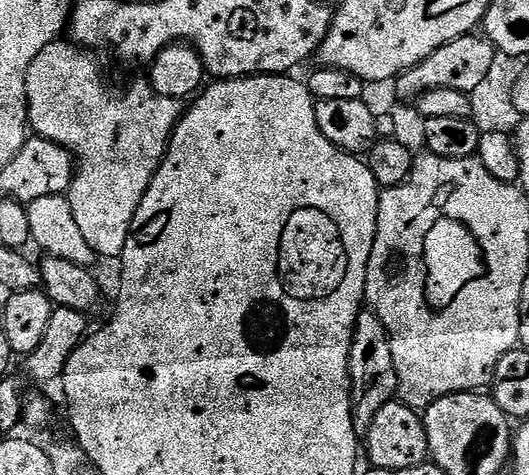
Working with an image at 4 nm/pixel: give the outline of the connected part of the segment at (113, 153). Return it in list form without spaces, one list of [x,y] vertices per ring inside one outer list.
[[[58,40],[47,44],[47,48],[31,60],[25,81],[29,126],[34,135],[57,142],[76,159],[73,182],[67,193],[75,224],[79,224],[79,232],[83,232],[83,240],[87,240],[94,255],[101,257],[102,254],[105,258],[117,260],[127,244],[135,212],[165,159],[165,147],[181,119],[183,106],[178,99],[156,94],[145,80],[131,83],[126,90],[112,90],[89,54],[92,53],[72,41]]]

